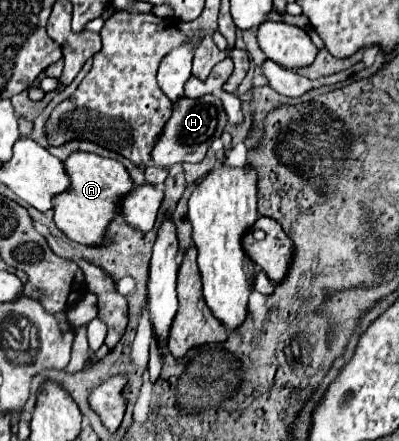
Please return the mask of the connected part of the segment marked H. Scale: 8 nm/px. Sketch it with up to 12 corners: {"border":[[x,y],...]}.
{"border":[[217,94],[181,98],[153,148],[167,168],[201,162],[223,134]]}

